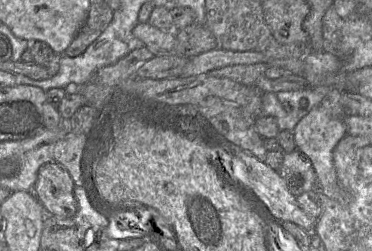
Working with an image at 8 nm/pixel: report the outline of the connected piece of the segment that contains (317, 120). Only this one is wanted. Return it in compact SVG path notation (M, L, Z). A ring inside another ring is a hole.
M330 90L322 102L312 108L292 131L297 149L305 154L312 163L317 178L316 188L321 194L335 200L344 200L344 192L338 183L333 163L333 150L338 142L347 135L343 117L349 113L340 105L340 97L343 92L347 91Z

